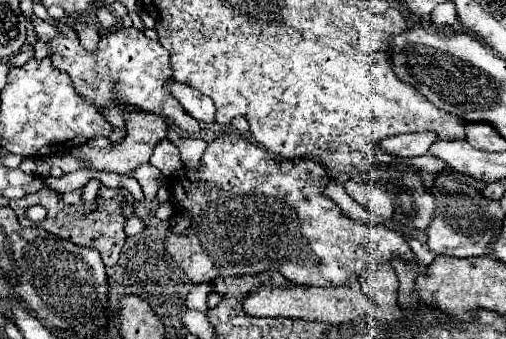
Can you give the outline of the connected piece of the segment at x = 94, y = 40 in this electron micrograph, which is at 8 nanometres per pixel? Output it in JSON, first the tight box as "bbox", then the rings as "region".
{"bbox":[72,20,100,54],"region":[[[76,20],[72,24],[72,28],[78,32],[78,38],[80,38],[80,46],[82,48],[88,48],[92,54],[98,50],[98,42],[100,42],[100,36],[98,36],[98,30],[96,26],[86,26],[84,22]]]}

